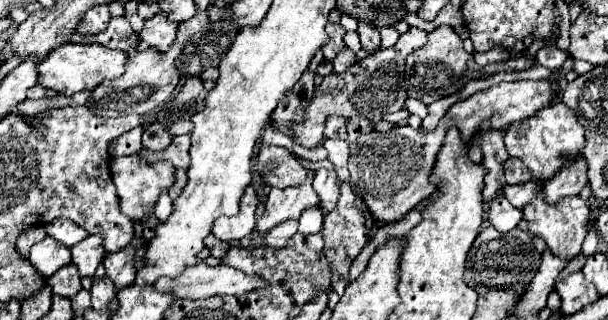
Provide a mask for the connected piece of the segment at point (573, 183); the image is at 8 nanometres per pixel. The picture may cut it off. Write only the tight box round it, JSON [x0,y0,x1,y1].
[544,156,588,204]

